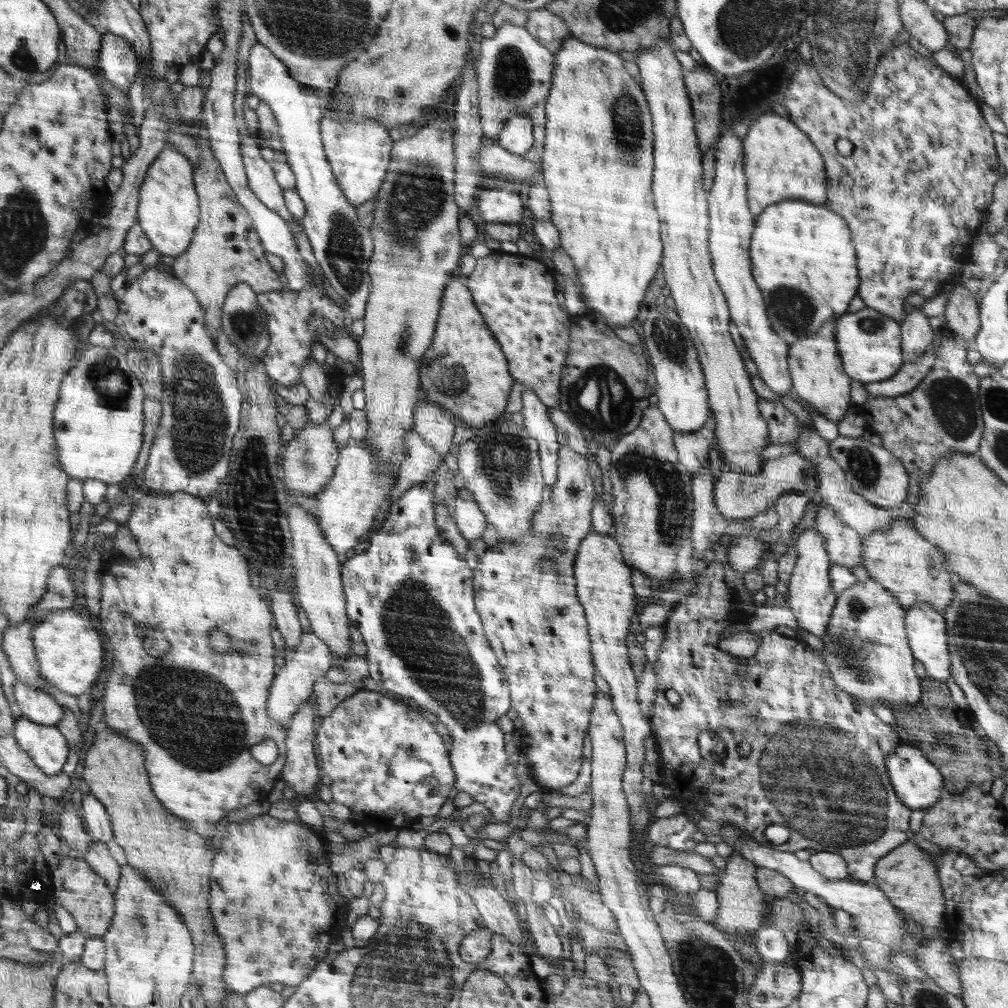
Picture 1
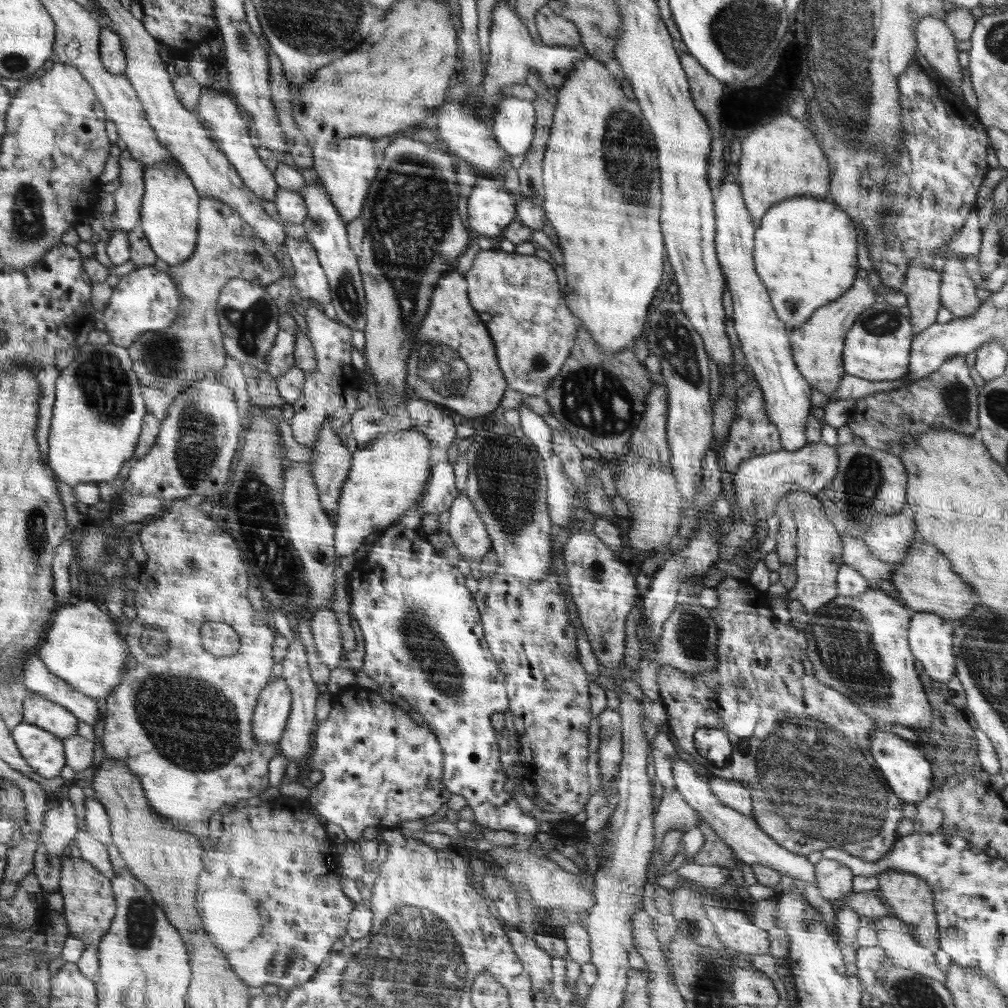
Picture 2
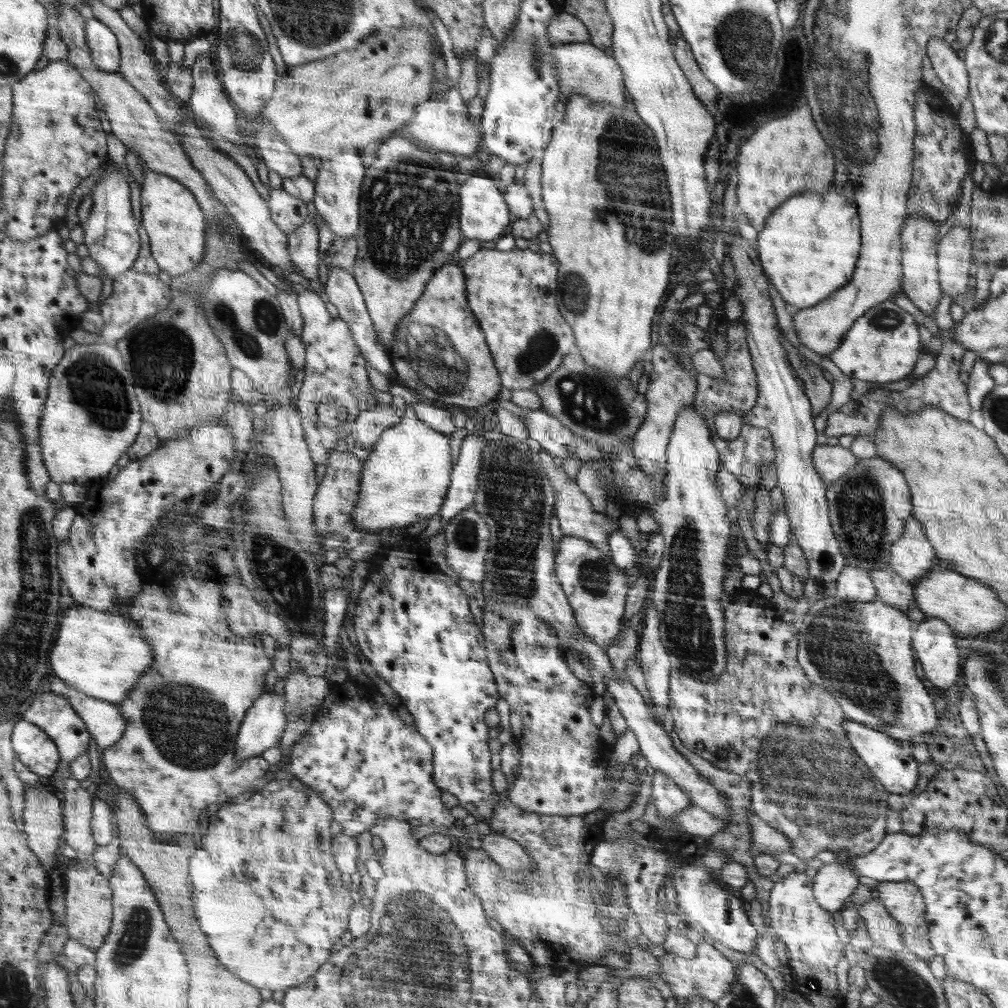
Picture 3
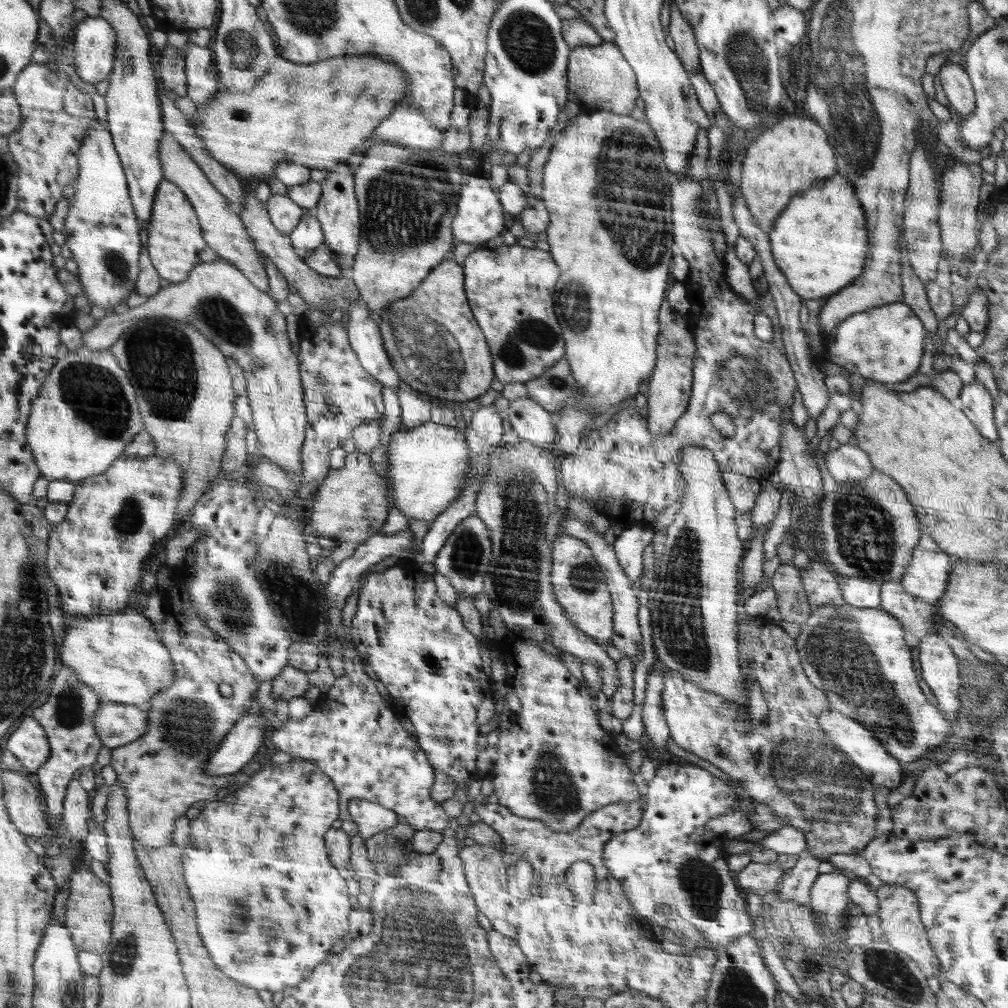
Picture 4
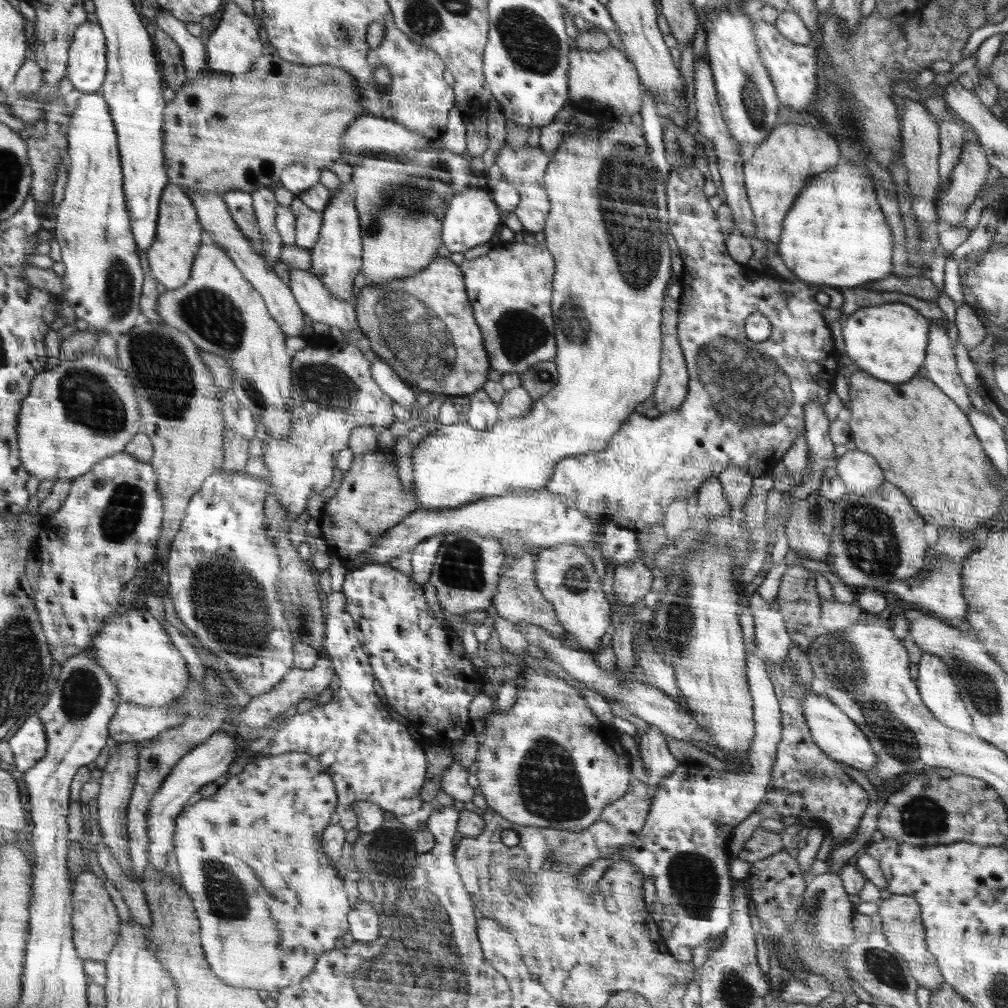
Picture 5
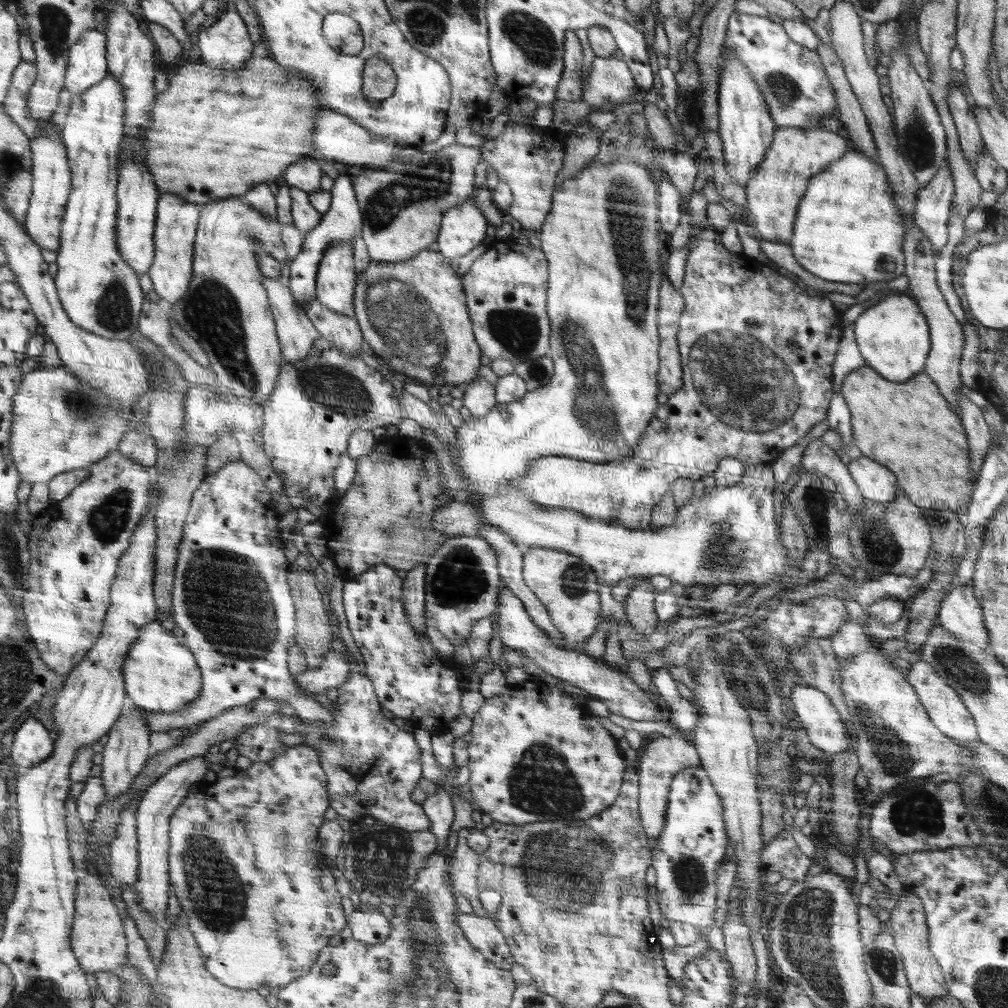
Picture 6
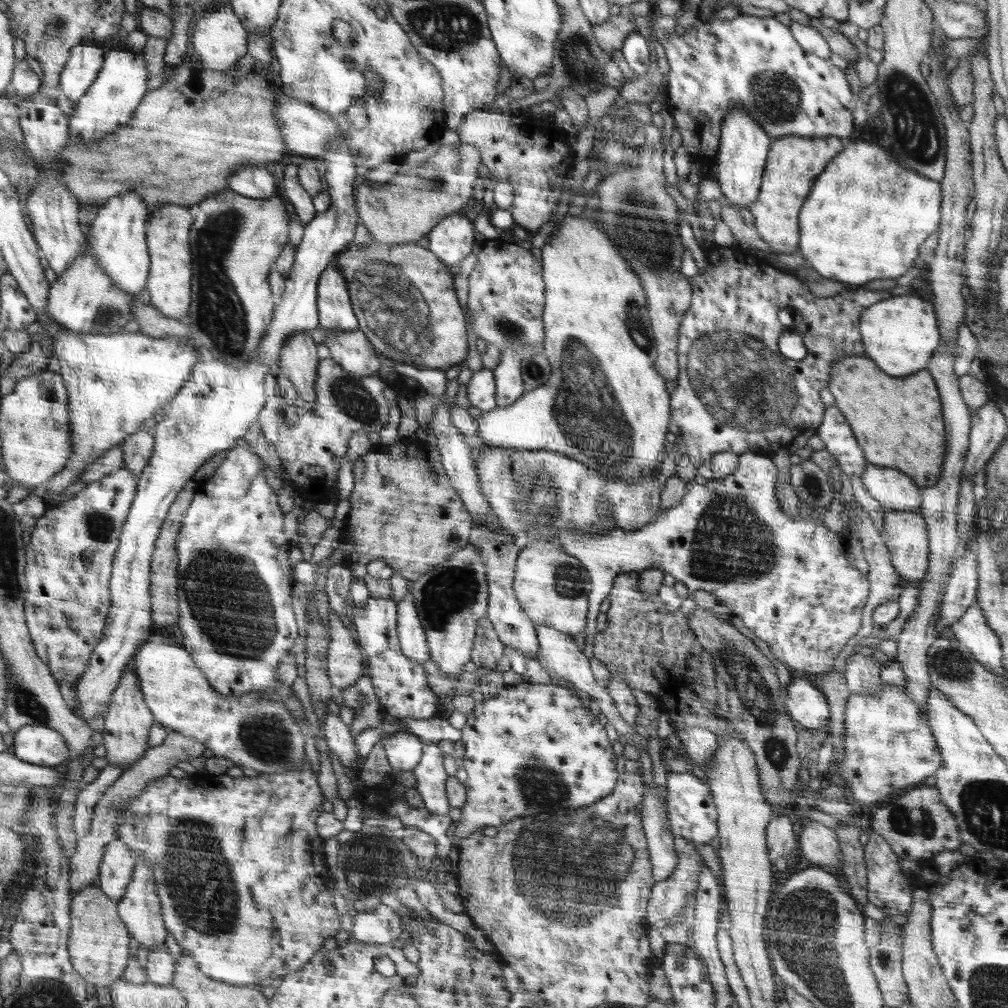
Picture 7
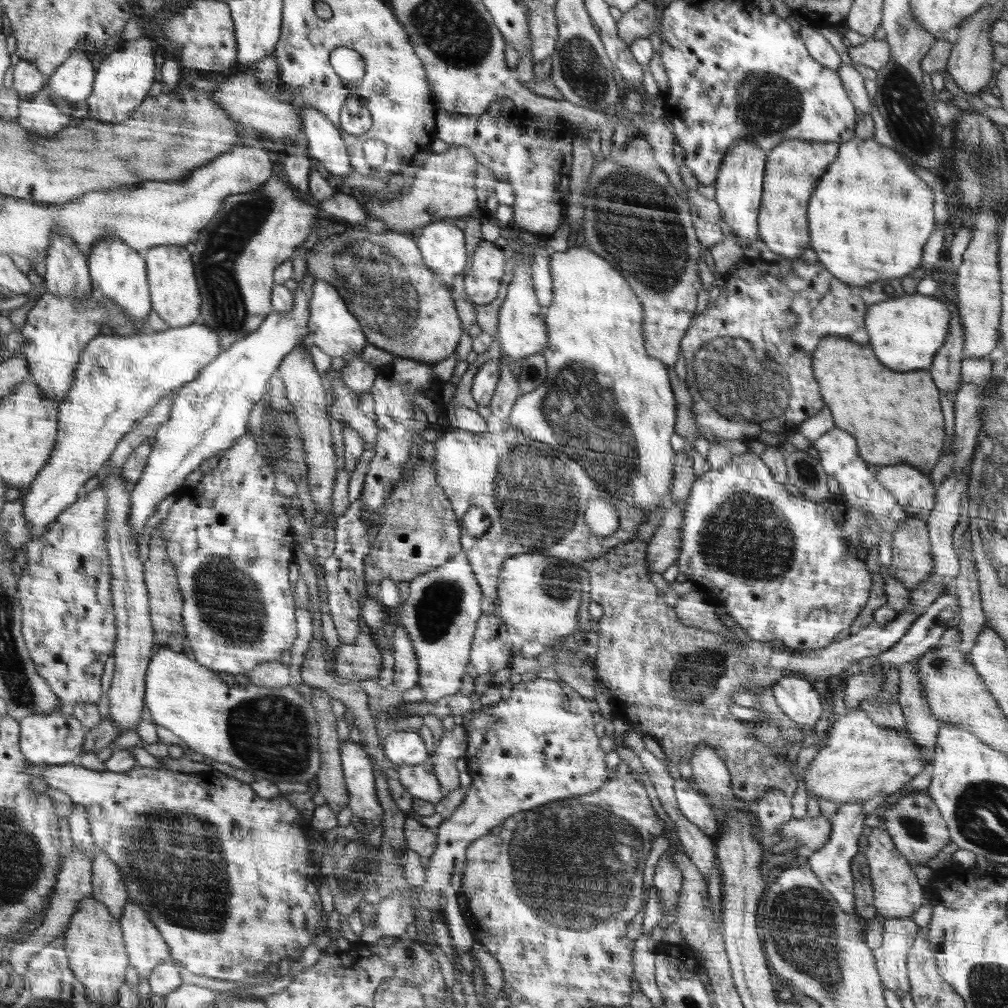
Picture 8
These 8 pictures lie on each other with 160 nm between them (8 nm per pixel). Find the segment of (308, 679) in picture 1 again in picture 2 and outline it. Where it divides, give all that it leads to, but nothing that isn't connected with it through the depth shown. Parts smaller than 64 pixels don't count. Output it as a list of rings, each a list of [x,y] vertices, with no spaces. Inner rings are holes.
[[[325,606],[316,611],[309,623],[319,659],[329,670],[337,668],[345,655],[342,627],[337,614],[330,606]],[[278,677],[263,689],[260,706],[255,709],[252,732],[259,743],[280,742],[291,716],[291,687]]]

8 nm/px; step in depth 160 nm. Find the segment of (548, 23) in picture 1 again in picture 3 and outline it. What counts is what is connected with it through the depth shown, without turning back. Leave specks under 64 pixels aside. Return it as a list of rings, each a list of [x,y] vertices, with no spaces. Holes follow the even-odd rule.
[[[560,13],[552,17],[548,24],[548,35],[555,45],[590,43],[591,33],[581,19],[575,15]]]

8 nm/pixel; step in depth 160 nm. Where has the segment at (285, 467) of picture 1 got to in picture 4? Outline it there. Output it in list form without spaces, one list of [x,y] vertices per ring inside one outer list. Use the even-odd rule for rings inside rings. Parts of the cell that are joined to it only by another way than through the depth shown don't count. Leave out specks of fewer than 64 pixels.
[[[358,450],[350,452],[346,456],[346,464],[338,470],[332,470],[310,499],[312,514],[306,524],[320,537],[357,547],[375,536],[378,528],[386,522],[388,492],[387,479],[376,473],[369,454]]]

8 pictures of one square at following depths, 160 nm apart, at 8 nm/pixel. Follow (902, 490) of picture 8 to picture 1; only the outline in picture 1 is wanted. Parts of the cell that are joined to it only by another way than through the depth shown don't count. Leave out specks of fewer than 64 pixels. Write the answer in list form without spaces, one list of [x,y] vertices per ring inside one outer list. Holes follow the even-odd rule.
[[[798,452],[784,454],[778,460],[764,462],[763,469],[758,474],[746,474],[745,472],[722,472],[715,480],[714,504],[718,512],[726,520],[744,520],[756,517],[757,514],[776,506],[776,500],[784,493],[803,490],[816,490],[819,486],[818,470],[816,463],[807,456]]]

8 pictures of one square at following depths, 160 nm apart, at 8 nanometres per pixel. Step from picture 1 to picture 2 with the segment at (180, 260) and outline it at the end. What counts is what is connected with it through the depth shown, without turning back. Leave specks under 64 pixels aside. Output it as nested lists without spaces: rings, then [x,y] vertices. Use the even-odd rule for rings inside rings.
[[[204,196],[201,204],[201,209],[199,212],[199,232],[198,232],[198,242],[197,248],[195,252],[191,254],[190,258],[183,263],[180,263],[176,266],[170,266],[168,273],[171,275],[171,278],[178,285],[179,289],[179,301],[182,303],[182,307],[180,308],[180,314],[172,323],[172,326],[169,326],[164,330],[150,330],[140,334],[137,339],[126,348],[129,352],[129,357],[132,361],[132,370],[136,373],[136,376],[139,378],[139,383],[143,386],[144,399],[147,402],[147,409],[152,410],[152,416],[154,418],[158,418],[161,422],[164,421],[164,418],[168,416],[168,408],[170,408],[170,404],[176,400],[176,398],[180,398],[180,396],[184,396],[182,392],[186,393],[191,386],[194,386],[196,382],[202,382],[204,378],[204,374],[206,372],[211,372],[211,370],[220,370],[222,366],[224,366],[224,362],[226,362],[226,356],[224,356],[224,348],[222,348],[222,331],[219,327],[219,315],[218,315],[218,300],[219,294],[222,292],[224,286],[227,285],[227,282],[231,280],[231,278],[244,278],[247,279],[248,282],[254,282],[258,286],[267,287],[271,285],[273,282],[277,282],[282,278],[282,274],[280,274],[280,266],[278,266],[278,262],[276,262],[276,258],[274,258],[274,253],[271,250],[268,250],[265,247],[265,242],[255,233],[255,230],[243,219],[241,214],[238,214],[231,206],[225,204],[220,199],[215,199],[214,197]]]

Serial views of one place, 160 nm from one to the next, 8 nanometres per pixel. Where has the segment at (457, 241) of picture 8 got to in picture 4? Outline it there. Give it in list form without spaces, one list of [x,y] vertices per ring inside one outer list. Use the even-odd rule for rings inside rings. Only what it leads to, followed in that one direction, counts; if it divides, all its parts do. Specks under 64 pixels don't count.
[[[470,178],[467,186],[464,186],[464,196],[459,197],[458,208],[460,212],[456,214],[456,224],[454,224],[454,235],[457,240],[466,244],[482,245],[486,240],[496,238],[504,230],[504,212],[500,206],[499,198],[496,198],[494,190],[488,186],[486,180],[482,178]]]

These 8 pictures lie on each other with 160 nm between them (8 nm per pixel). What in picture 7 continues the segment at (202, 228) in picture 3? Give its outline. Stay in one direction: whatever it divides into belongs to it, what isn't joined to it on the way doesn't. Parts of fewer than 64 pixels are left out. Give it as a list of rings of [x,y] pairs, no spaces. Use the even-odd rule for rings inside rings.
[[[169,204],[160,205],[147,225],[147,245],[151,257],[151,270],[148,277],[148,292],[151,306],[164,316],[182,318],[190,306],[192,290],[192,255],[190,252],[189,230],[192,226],[193,211],[186,206]]]

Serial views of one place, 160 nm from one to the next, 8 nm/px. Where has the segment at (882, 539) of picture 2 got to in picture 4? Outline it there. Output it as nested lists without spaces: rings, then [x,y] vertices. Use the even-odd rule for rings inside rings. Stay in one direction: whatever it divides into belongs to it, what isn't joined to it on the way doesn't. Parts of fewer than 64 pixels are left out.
[[[922,532],[919,543],[913,548],[912,558],[900,579],[904,590],[908,591],[908,594],[921,598],[922,601],[931,603],[932,606],[935,606],[939,598],[945,593],[947,580],[954,563],[952,557],[946,551],[939,550],[939,547],[927,532]]]

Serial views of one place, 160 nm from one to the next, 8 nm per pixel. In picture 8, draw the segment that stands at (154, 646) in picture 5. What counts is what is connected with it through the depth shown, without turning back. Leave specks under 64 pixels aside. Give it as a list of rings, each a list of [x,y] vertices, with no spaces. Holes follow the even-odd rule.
[[[161,646],[151,661],[147,673],[146,698],[149,719],[171,730],[182,742],[186,742],[191,751],[203,754],[206,759],[242,768],[256,778],[266,778],[274,784],[308,784],[318,776],[321,768],[318,711],[312,705],[310,696],[298,693],[294,684],[278,687],[254,684],[231,686],[218,678],[214,671],[196,662],[192,656],[175,652],[168,646]]]

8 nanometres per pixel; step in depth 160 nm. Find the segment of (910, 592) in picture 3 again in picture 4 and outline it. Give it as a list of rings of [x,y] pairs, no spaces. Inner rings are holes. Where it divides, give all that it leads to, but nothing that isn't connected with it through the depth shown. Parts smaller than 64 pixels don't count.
[[[900,580],[884,581],[880,598],[879,608],[903,622],[905,631],[921,640],[930,633],[938,633],[932,621],[935,613],[932,604],[908,594]]]

